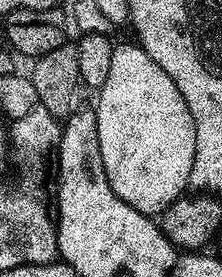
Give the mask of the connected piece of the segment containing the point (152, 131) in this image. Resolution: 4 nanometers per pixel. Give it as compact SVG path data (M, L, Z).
M134 41L118 43L109 67L109 77L97 92L99 106L94 107L97 116L97 136L101 148L101 160L105 164L105 176L113 192L125 204L137 208L137 212L148 216L162 215L171 202L184 197L193 172L193 156L197 148L195 121L185 104L185 96L177 92L177 84L165 76L165 68L149 56L142 46Z

